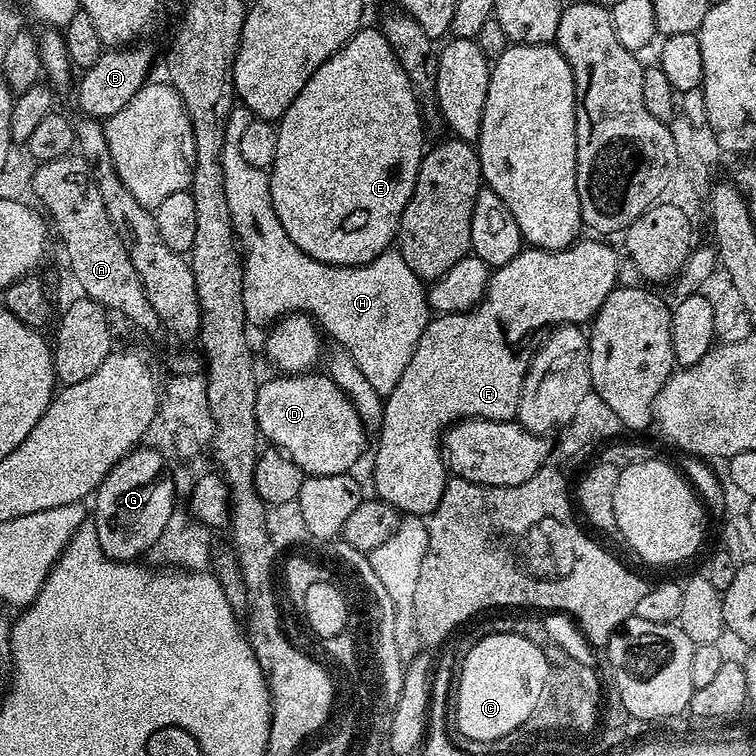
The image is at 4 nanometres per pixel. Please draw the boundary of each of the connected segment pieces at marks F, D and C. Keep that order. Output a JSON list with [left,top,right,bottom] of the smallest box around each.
[[372,238,621,518],[256,374,366,476],[456,632,547,740]]

